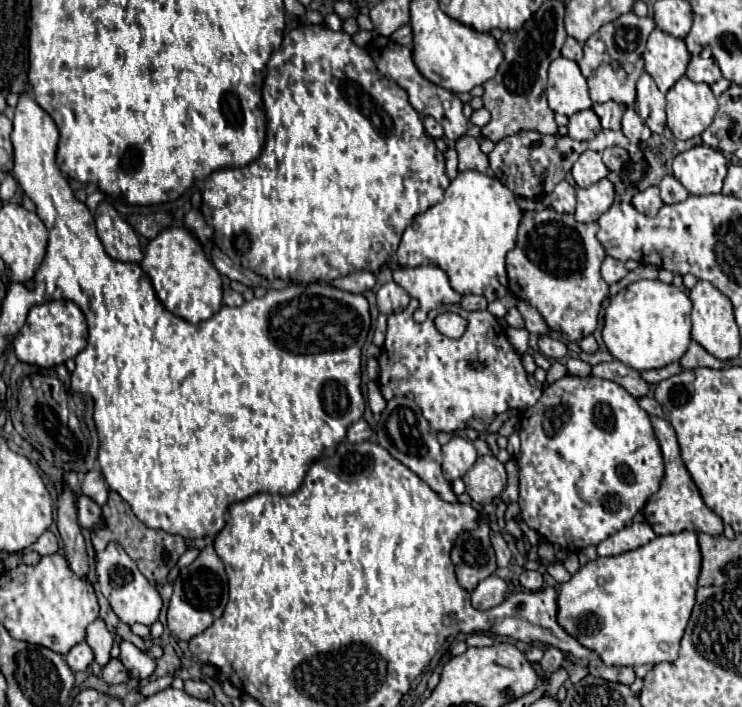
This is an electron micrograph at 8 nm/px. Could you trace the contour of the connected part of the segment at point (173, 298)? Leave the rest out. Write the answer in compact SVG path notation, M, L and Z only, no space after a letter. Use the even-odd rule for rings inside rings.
M169 227L161 231L143 251L143 261L139 263L147 273L157 299L175 317L189 323L199 323L209 319L221 309L221 275L213 263L205 257L203 245L185 227Z

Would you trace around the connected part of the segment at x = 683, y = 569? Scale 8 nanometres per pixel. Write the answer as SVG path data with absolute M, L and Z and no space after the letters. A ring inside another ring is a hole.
M683 531L677 535L655 537L647 545L627 551L619 557L597 557L579 567L567 583L559 585L557 593L557 621L573 635L583 647L597 653L605 665L645 665L675 661L679 653L679 641L687 627L691 609L695 605L697 577L701 573L701 551L697 545L697 533Z

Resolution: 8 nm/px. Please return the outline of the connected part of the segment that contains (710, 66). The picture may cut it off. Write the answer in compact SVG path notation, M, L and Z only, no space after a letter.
M691 57L691 63L687 67L687 77L695 83L707 83L713 85L721 79L721 71L713 59L703 57Z

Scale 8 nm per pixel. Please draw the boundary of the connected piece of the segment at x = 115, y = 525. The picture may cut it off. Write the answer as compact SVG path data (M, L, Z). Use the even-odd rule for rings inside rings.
M115 491L109 493L107 503L101 507L103 509L103 519L105 519L105 527L99 531L91 533L91 541L95 551L103 551L107 547L109 541L117 541L123 545L123 549L127 551L127 555L139 565L141 573L153 583L153 585L163 585L167 573L177 565L179 557L185 553L185 539L181 535L171 535L165 533L161 529L149 529L147 525L143 525L131 511L129 503L125 503Z

